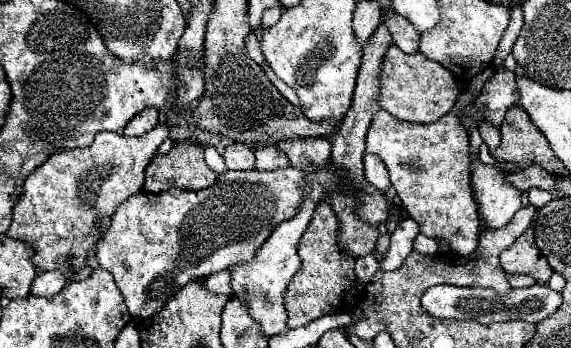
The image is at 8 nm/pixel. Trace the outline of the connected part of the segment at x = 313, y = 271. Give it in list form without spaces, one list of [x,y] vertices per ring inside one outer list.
[[[328,202],[320,204],[312,216],[308,230],[304,232],[298,244],[302,268],[286,290],[284,306],[288,312],[288,328],[306,326],[320,316],[336,312],[336,298],[340,298],[356,284],[356,274],[354,274],[356,256],[338,248],[338,230],[340,230],[340,220],[334,214],[332,206]]]

